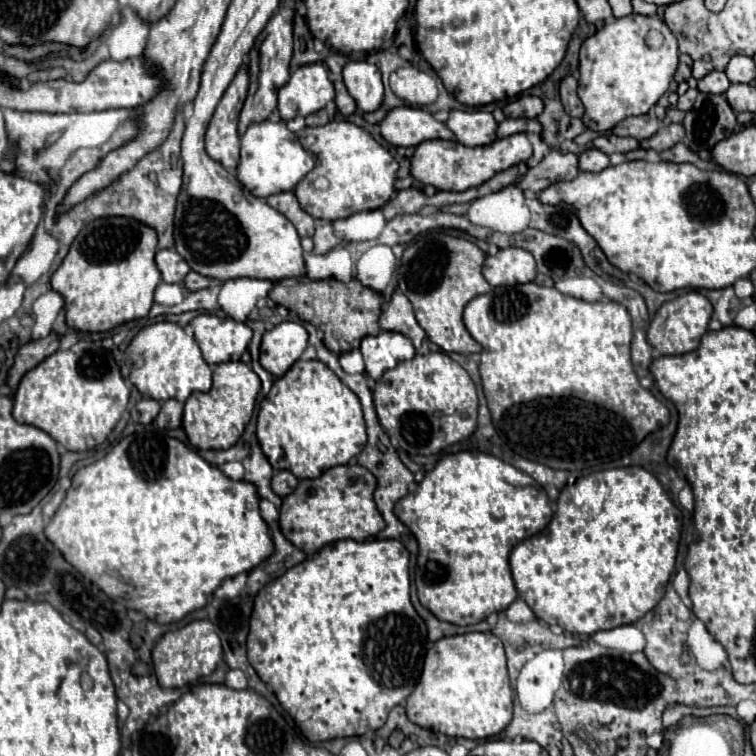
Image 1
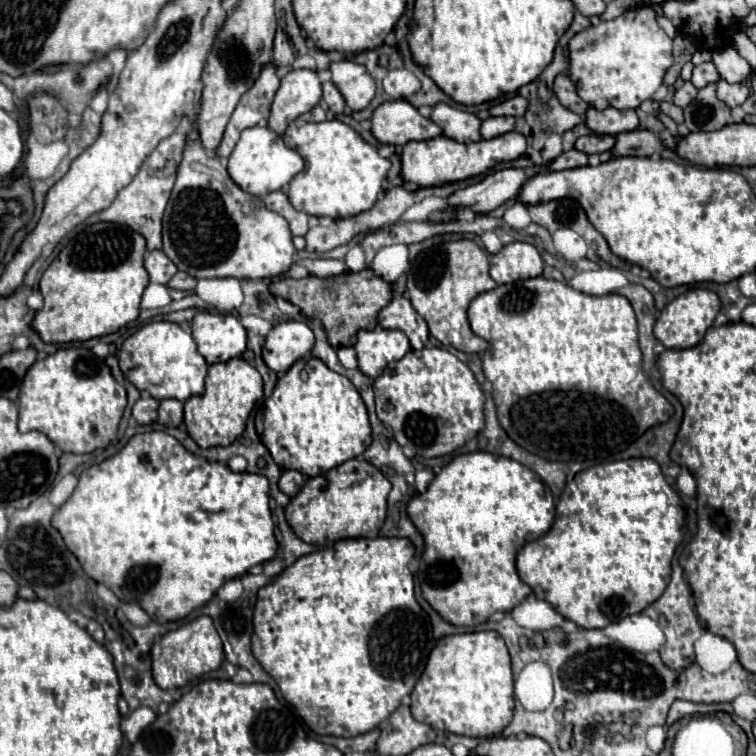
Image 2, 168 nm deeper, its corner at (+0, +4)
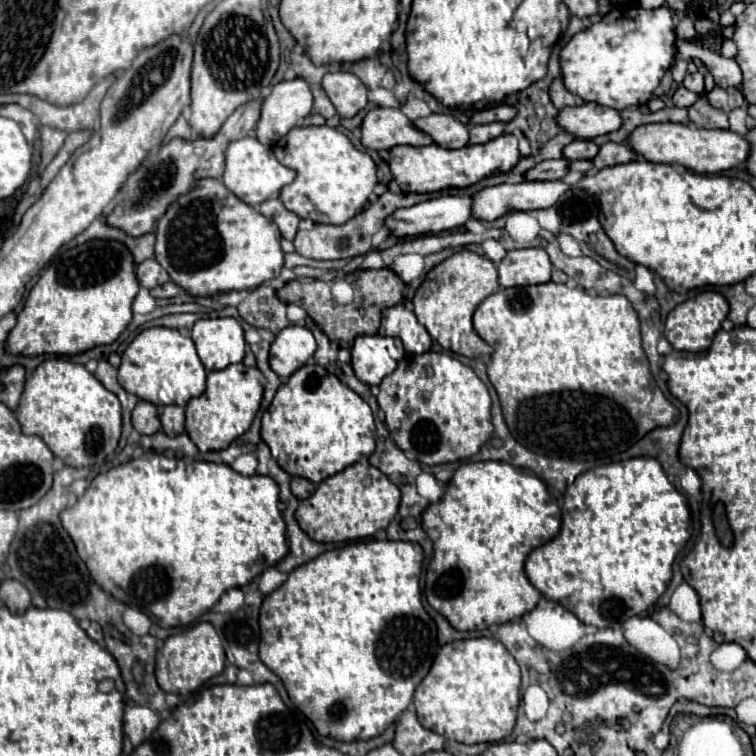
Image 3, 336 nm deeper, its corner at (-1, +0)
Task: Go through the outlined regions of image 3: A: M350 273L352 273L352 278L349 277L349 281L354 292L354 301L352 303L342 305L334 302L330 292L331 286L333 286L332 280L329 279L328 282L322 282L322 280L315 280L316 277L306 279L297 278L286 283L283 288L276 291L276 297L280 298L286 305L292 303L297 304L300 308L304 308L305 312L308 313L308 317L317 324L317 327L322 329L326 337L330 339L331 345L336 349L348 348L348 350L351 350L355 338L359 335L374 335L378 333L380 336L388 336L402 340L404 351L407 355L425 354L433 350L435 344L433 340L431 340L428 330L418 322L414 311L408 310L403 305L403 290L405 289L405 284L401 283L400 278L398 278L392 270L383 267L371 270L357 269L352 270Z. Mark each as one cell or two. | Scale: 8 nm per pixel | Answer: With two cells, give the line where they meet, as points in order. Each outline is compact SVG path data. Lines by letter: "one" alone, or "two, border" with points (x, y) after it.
A: two, border (402, 303), (399, 302), (388, 306), (380, 314), (377, 332)

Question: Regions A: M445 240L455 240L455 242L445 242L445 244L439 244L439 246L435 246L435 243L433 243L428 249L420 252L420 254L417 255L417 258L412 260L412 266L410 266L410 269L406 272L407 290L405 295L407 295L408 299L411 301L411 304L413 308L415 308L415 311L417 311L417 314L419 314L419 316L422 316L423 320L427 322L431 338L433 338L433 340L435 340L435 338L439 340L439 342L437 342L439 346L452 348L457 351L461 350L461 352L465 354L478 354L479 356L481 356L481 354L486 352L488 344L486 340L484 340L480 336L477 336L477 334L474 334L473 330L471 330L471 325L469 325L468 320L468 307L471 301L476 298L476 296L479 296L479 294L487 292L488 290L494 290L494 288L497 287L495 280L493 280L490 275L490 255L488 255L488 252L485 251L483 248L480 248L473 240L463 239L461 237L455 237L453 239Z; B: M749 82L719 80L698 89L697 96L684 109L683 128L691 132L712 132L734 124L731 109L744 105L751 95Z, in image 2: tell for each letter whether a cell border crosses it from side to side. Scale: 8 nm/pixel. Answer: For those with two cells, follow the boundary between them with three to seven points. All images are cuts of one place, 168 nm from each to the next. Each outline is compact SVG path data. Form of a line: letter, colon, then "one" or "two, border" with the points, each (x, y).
A: one
B: two, border (716, 83), (715, 94), (730, 109)

